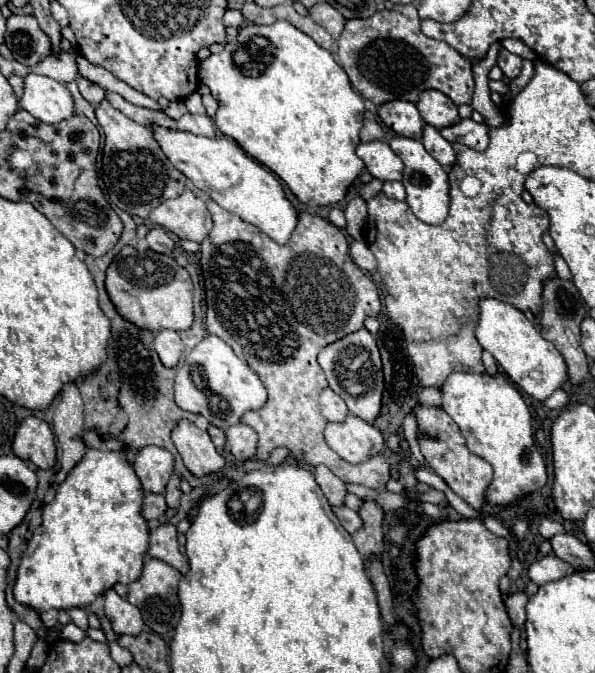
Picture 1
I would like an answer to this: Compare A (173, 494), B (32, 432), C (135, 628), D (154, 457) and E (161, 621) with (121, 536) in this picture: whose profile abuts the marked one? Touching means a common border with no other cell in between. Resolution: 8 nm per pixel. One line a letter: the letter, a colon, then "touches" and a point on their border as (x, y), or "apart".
A: apart
B: apart
C: touches (105, 591)
D: touches (138, 479)
E: touches (141, 571)

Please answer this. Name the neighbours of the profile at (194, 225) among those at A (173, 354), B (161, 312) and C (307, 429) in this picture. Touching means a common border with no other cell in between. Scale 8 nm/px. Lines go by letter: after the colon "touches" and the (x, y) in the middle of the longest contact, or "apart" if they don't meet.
A: apart
B: apart
C: touches (211, 220)

